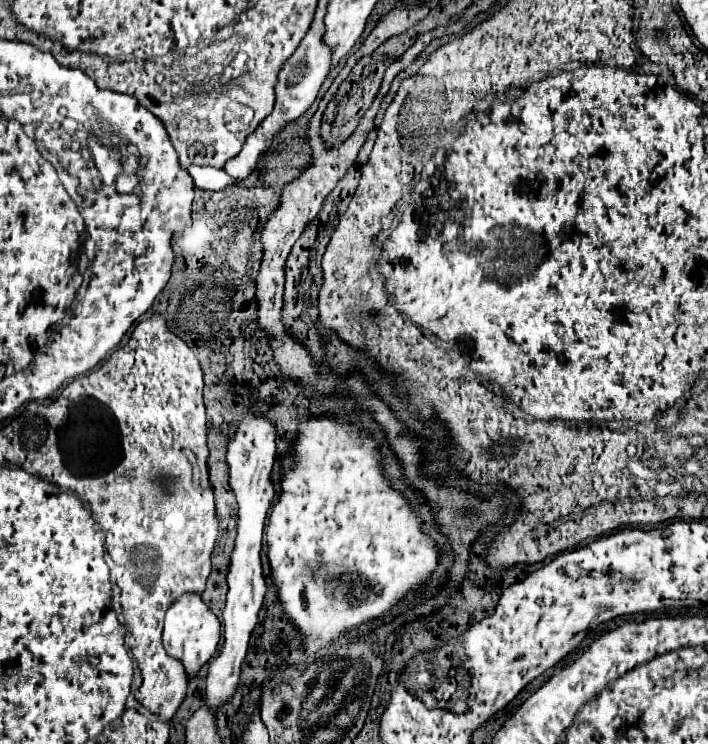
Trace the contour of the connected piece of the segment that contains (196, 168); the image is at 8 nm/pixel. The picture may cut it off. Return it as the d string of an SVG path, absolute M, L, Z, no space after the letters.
M191 165L189 175L193 177L195 187L199 189L209 189L209 191L219 191L225 185L233 183L233 179L223 171L223 169L213 169L213 167L201 167L201 165Z

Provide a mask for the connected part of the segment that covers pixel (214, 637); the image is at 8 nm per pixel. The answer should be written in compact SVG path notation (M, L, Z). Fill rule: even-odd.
M183 593L167 609L165 629L163 629L163 647L171 657L183 661L189 677L195 675L215 655L219 637L221 637L221 623L199 593Z

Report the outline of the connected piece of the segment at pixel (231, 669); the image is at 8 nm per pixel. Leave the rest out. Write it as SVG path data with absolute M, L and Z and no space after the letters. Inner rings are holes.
M247 415L235 437L227 445L227 463L231 471L229 485L237 497L239 505L239 521L237 521L237 539L235 549L231 553L231 567L229 567L229 593L227 603L223 609L223 637L225 643L217 657L211 659L207 671L207 705L219 709L221 703L229 701L239 683L239 669L247 653L249 635L257 625L257 615L263 605L265 597L265 579L261 573L261 537L265 529L267 511L275 497L275 487L271 481L271 469L275 463L275 427L269 423L267 417Z

